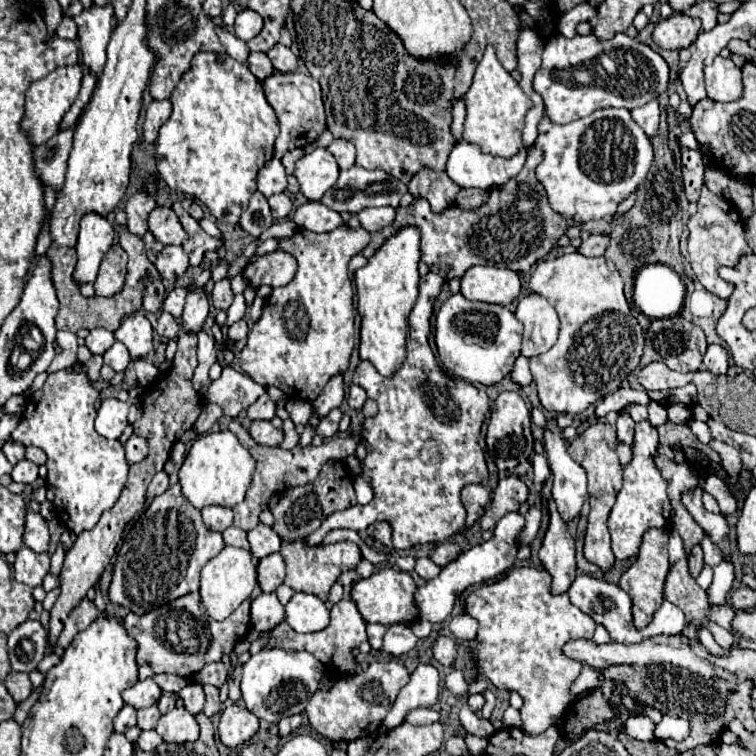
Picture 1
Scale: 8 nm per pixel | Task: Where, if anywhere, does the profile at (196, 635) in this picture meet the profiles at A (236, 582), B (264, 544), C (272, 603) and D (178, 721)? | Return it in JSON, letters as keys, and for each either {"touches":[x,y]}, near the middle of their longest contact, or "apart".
{"A":{"touches":[212,617]},"B":"apart","C":{"touches":[249,614]},"D":"apart"}

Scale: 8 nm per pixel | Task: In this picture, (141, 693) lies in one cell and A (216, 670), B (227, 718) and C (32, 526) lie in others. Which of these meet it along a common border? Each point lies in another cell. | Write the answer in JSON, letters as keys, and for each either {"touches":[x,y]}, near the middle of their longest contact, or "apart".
{"A":"apart","B":"apart","C":"apart"}

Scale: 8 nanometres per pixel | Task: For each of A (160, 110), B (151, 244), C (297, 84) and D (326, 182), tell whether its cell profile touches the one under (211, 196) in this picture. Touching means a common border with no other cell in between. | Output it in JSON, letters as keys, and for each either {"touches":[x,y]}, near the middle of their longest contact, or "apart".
{"A":{"touches":[166,120]},"B":"apart","C":{"touches":[274,113]},"D":"apart"}

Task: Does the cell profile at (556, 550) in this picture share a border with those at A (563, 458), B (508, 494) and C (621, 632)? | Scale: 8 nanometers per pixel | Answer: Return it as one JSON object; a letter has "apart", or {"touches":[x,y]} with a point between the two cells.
{"A":{"touches":[558,510]},"B":"apart","C":{"touches":[572,582]}}

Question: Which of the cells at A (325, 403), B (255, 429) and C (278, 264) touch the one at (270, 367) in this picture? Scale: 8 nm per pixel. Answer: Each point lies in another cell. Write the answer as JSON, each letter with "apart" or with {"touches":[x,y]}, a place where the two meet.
{"A":{"touches":[326,384]},"B":"apart","C":{"touches":[296,268]}}

